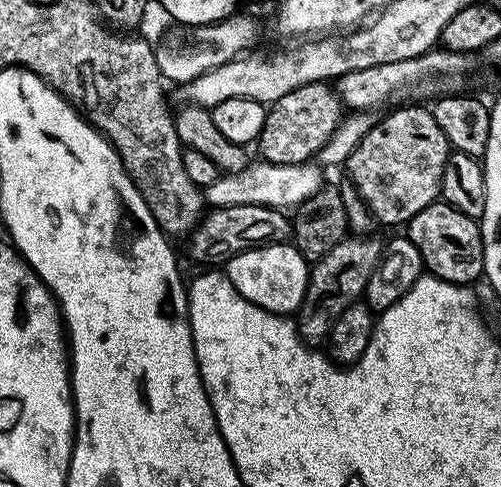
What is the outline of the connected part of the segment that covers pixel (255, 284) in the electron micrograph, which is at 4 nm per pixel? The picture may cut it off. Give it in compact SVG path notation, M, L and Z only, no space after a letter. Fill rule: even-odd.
M266 243L228 259L223 272L244 299L273 314L289 316L298 312L306 294L310 263L292 243Z

